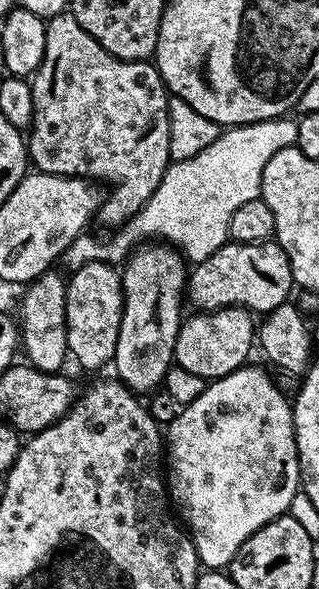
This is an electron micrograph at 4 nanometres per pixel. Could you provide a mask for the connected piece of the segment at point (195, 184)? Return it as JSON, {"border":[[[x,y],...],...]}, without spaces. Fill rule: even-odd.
{"border":[[[287,116],[228,127],[211,146],[195,157],[168,164],[149,202],[145,202],[138,214],[114,229],[108,240],[98,240],[90,234],[73,238],[71,245],[63,251],[61,264],[67,267],[68,273],[94,260],[119,266],[134,249],[148,242],[162,242],[178,250],[191,262],[209,258],[221,245],[228,243],[231,219],[236,210],[245,202],[260,199],[265,162],[269,162],[277,150],[285,150],[296,142],[297,123]]]}

